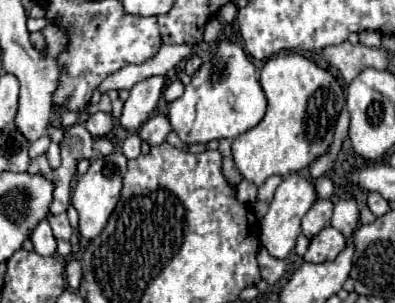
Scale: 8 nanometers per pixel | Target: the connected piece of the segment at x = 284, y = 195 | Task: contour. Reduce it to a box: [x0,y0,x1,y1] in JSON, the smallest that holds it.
[260,173,316,259]

